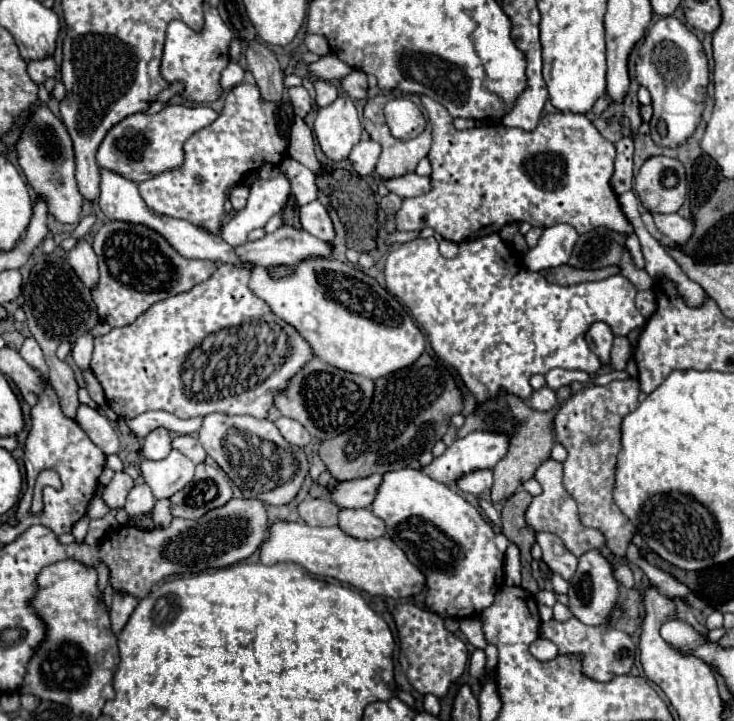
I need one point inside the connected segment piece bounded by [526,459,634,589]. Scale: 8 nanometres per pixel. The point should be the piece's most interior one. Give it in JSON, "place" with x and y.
{"place":[554,510]}

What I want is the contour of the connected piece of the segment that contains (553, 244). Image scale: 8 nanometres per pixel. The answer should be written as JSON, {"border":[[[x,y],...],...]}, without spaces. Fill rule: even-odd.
{"border":[[[570,225],[546,227],[538,245],[528,251],[528,271],[542,271],[548,267],[564,265],[570,259],[578,233]]]}

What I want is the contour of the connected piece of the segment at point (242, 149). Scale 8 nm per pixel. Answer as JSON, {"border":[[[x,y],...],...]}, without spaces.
{"border":[[[242,83],[232,87],[220,117],[184,143],[182,167],[162,171],[162,175],[154,175],[154,179],[138,185],[144,203],[160,215],[186,219],[196,227],[208,229],[208,233],[218,233],[236,215],[234,209],[224,209],[224,201],[228,199],[226,191],[240,185],[248,171],[258,171],[264,163],[278,167],[288,153],[288,137],[278,131],[278,111],[280,103],[264,101],[258,85]]]}

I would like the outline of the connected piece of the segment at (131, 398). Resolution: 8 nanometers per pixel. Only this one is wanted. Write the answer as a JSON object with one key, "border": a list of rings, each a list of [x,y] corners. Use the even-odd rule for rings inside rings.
{"border":[[[222,263],[204,283],[194,285],[182,295],[162,299],[134,323],[114,327],[110,333],[96,337],[90,369],[102,385],[108,405],[122,417],[136,417],[146,411],[168,411],[180,419],[204,417],[208,413],[266,419],[274,407],[274,395],[286,391],[286,383],[314,359],[314,351],[290,323],[278,319],[266,301],[250,291],[248,279],[250,271]]]}

